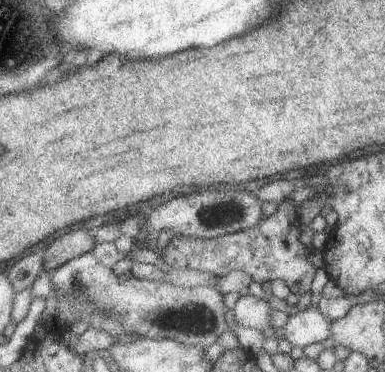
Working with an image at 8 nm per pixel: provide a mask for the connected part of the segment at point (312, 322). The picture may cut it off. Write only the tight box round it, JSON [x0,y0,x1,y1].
[283,300,331,348]

